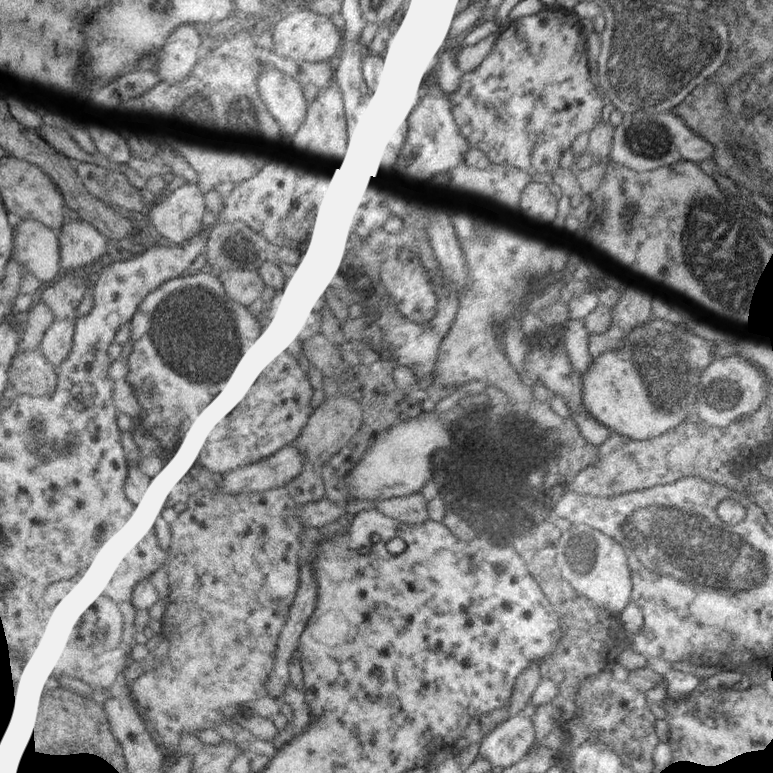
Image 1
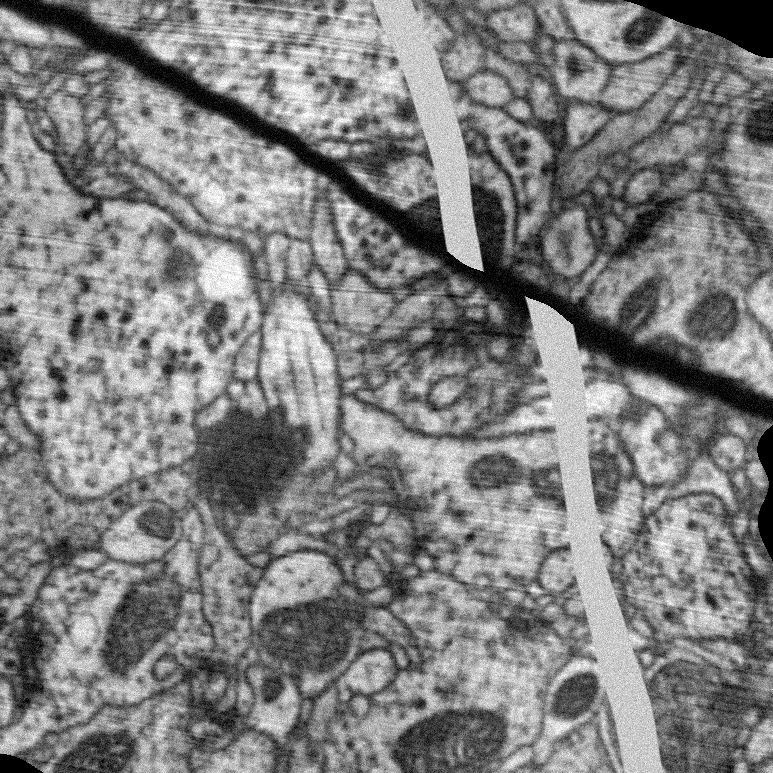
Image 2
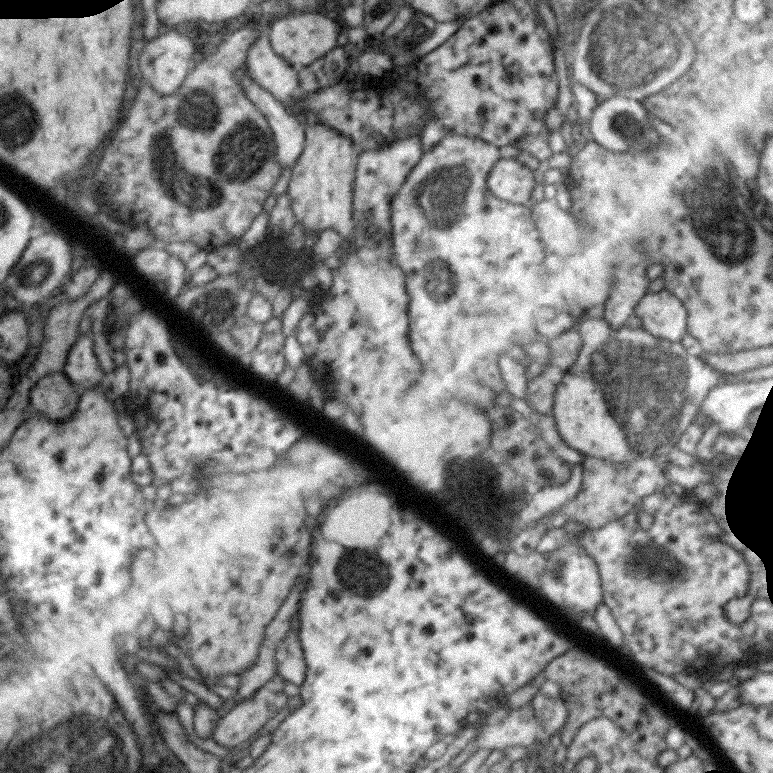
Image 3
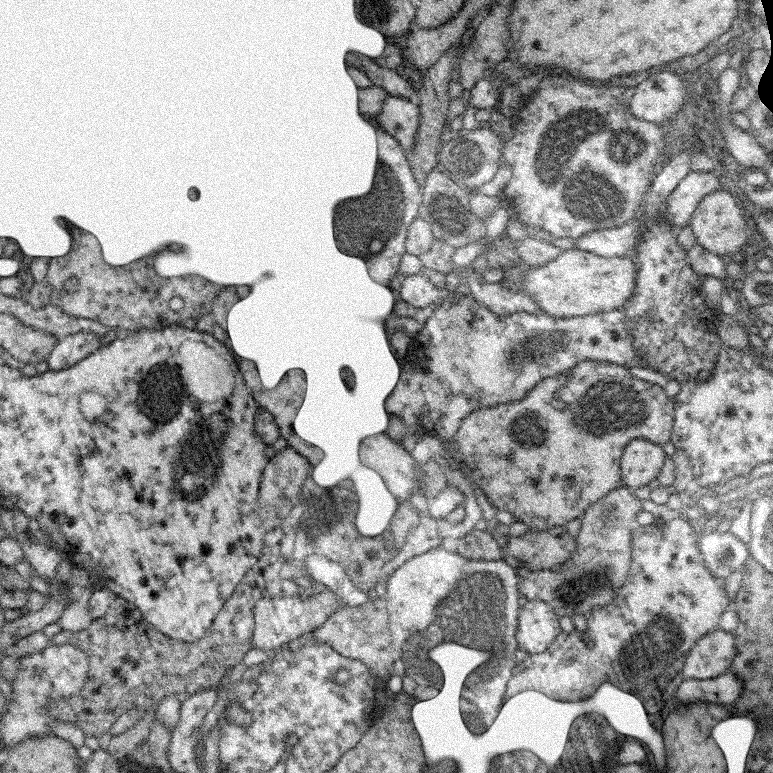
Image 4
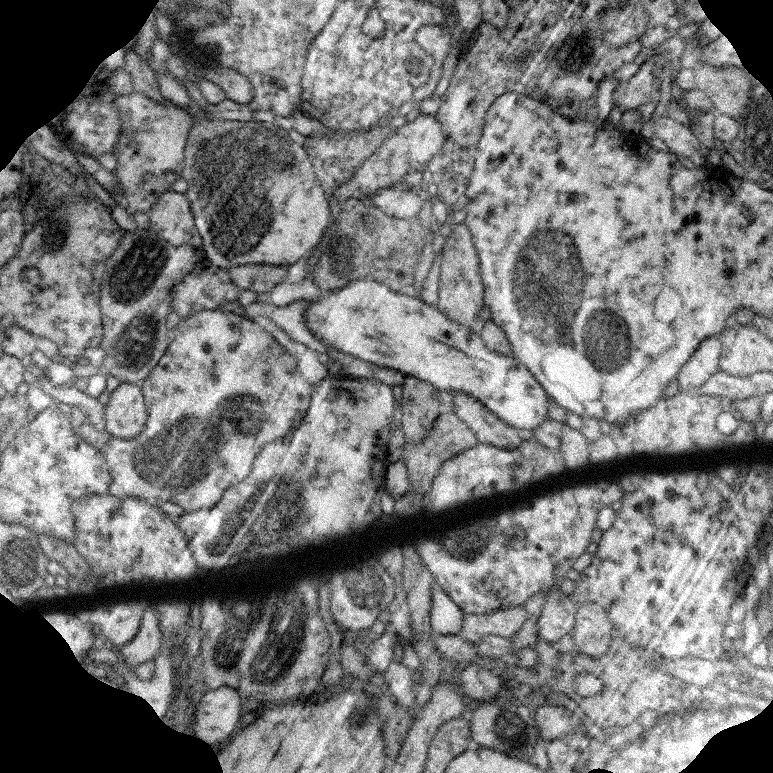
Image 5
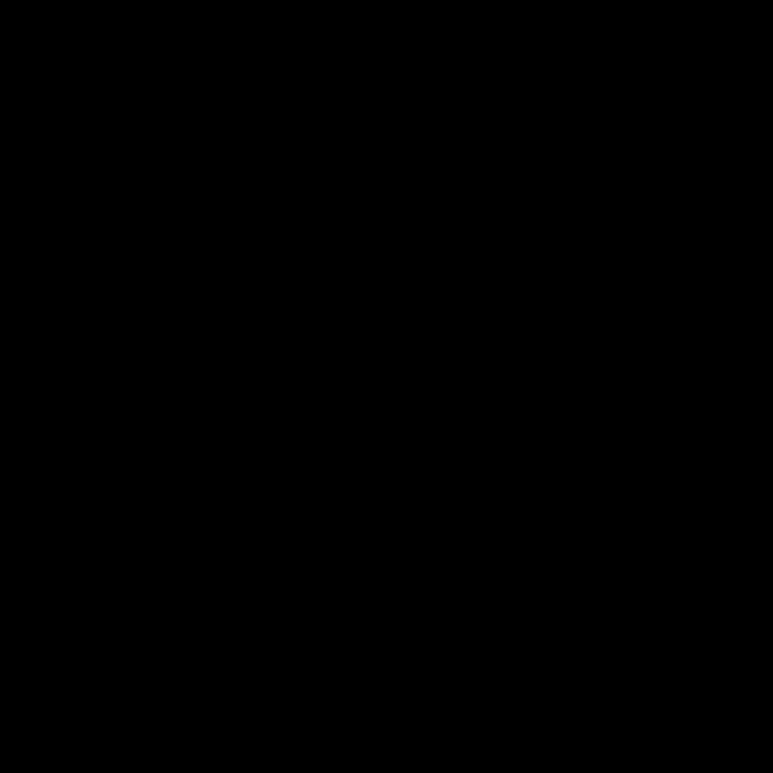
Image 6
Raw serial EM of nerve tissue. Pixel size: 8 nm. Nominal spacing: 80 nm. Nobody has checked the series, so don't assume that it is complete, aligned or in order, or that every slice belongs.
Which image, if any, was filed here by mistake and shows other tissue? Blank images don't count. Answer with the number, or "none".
none

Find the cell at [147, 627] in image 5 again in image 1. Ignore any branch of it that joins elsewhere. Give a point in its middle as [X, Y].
[285, 97]

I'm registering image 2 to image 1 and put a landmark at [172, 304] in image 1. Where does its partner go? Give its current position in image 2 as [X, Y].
[493, 219]

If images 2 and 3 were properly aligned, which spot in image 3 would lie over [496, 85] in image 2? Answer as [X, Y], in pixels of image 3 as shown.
[72, 346]

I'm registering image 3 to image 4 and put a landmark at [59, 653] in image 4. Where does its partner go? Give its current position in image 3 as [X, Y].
[578, 749]

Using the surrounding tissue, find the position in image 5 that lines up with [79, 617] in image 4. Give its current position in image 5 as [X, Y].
[612, 81]

